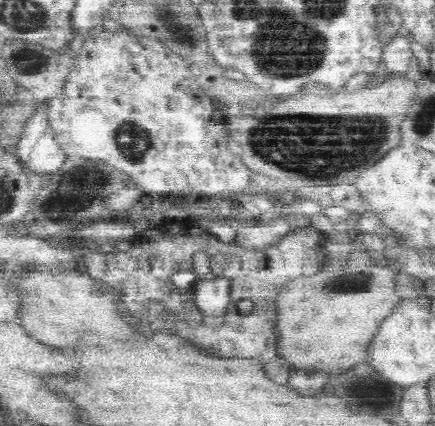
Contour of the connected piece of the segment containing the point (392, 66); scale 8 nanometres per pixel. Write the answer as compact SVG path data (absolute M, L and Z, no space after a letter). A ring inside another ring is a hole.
M404 33L396 35L385 44L382 55L382 74L386 76L405 74L411 70L410 63L415 60L412 46Z

